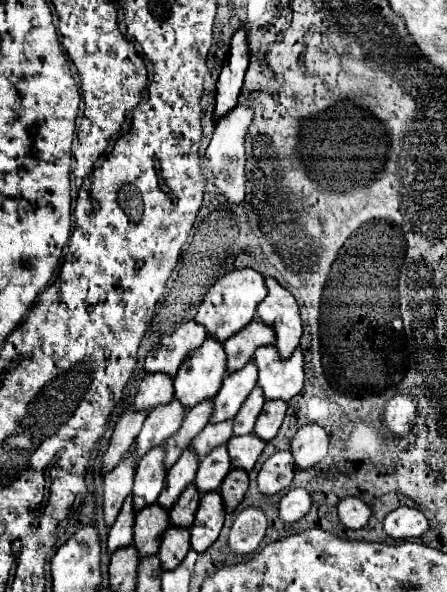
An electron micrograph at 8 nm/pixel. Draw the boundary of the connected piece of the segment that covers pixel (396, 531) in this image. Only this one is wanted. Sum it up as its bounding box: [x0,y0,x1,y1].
[384,507,428,539]

